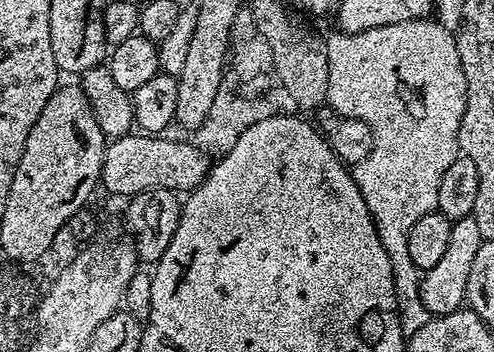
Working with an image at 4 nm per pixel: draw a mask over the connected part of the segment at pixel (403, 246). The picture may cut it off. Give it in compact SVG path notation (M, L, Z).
M430 17L425 18L407 18L401 24L389 24L385 28L376 30L366 30L356 34L345 34L335 32L335 35L326 39L329 56L329 80L326 105L333 111L349 119L364 121L370 126L372 134L372 148L367 156L359 164L352 167L352 174L361 194L365 198L366 207L369 208L371 217L375 220L377 236L381 240L381 248L385 248L385 256L389 258L389 264L392 268L393 284L395 285L395 295L399 306L399 323L403 329L404 335L410 336L416 334L433 317L423 306L423 301L419 298L419 283L421 281L421 272L417 264L409 257L409 232L421 216L430 214L435 210L437 204L437 184L441 184L441 176L445 176L449 164L460 153L459 149L459 121L465 112L465 100L467 99L467 85L465 84L465 72L461 68L461 56L457 56L457 44L455 43L455 34L447 31L439 22L431 22Z

